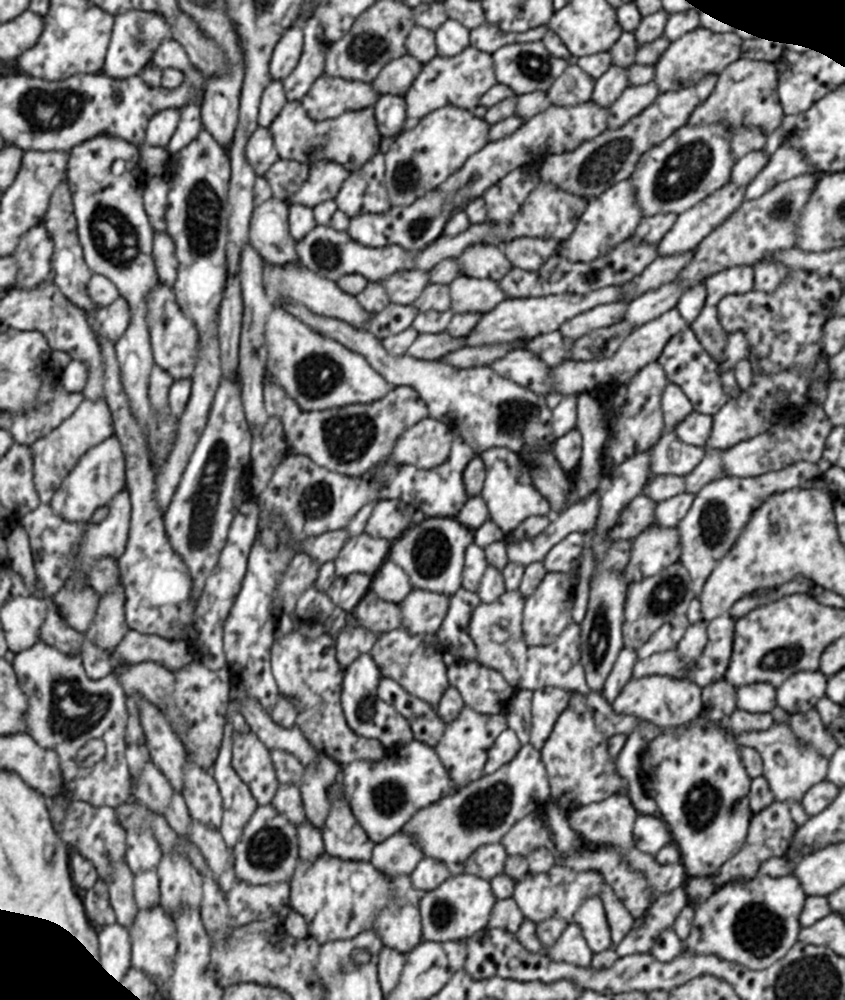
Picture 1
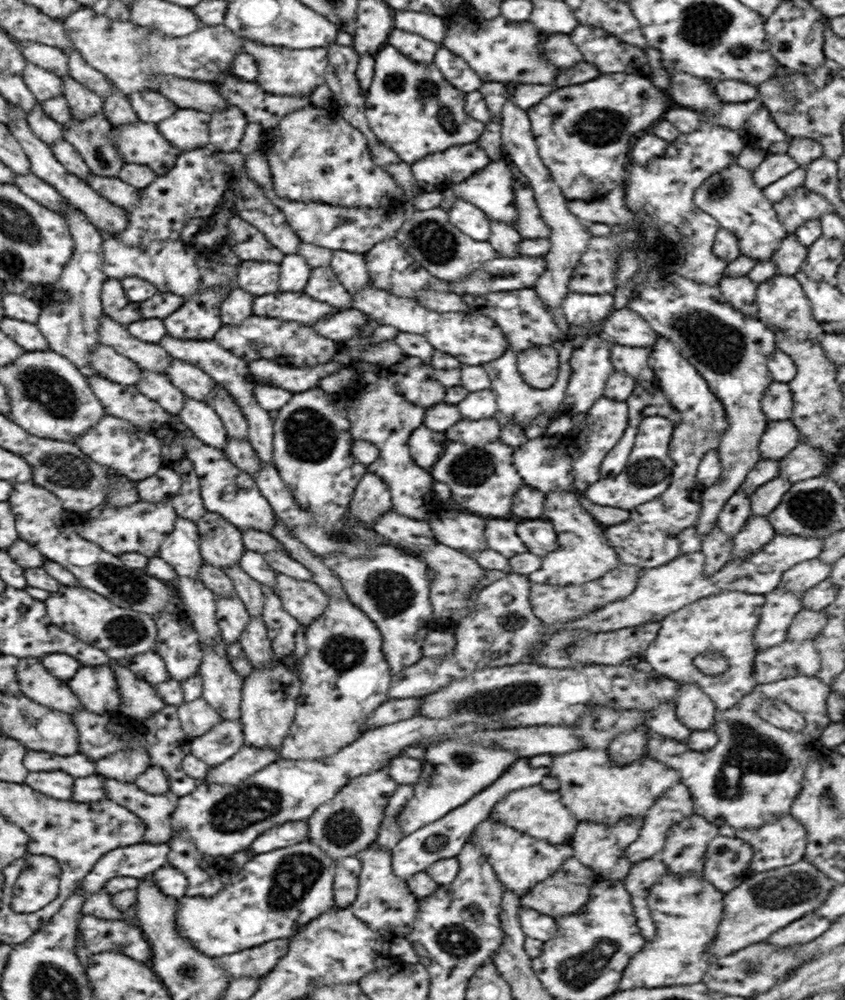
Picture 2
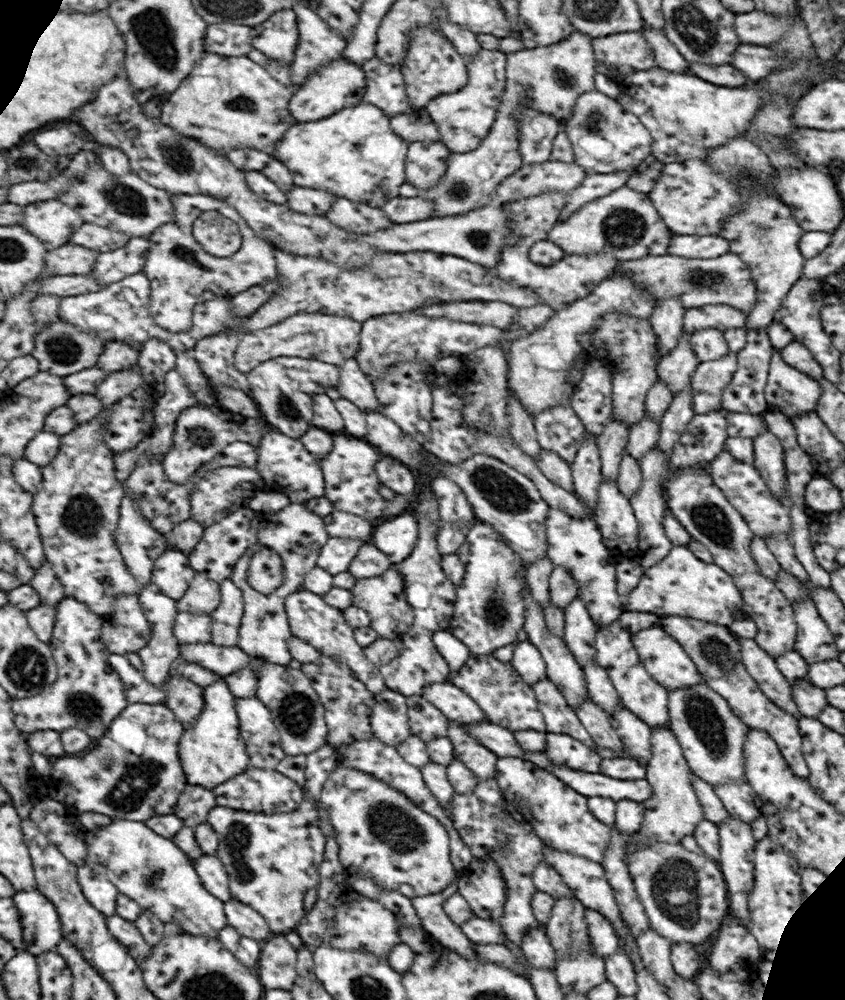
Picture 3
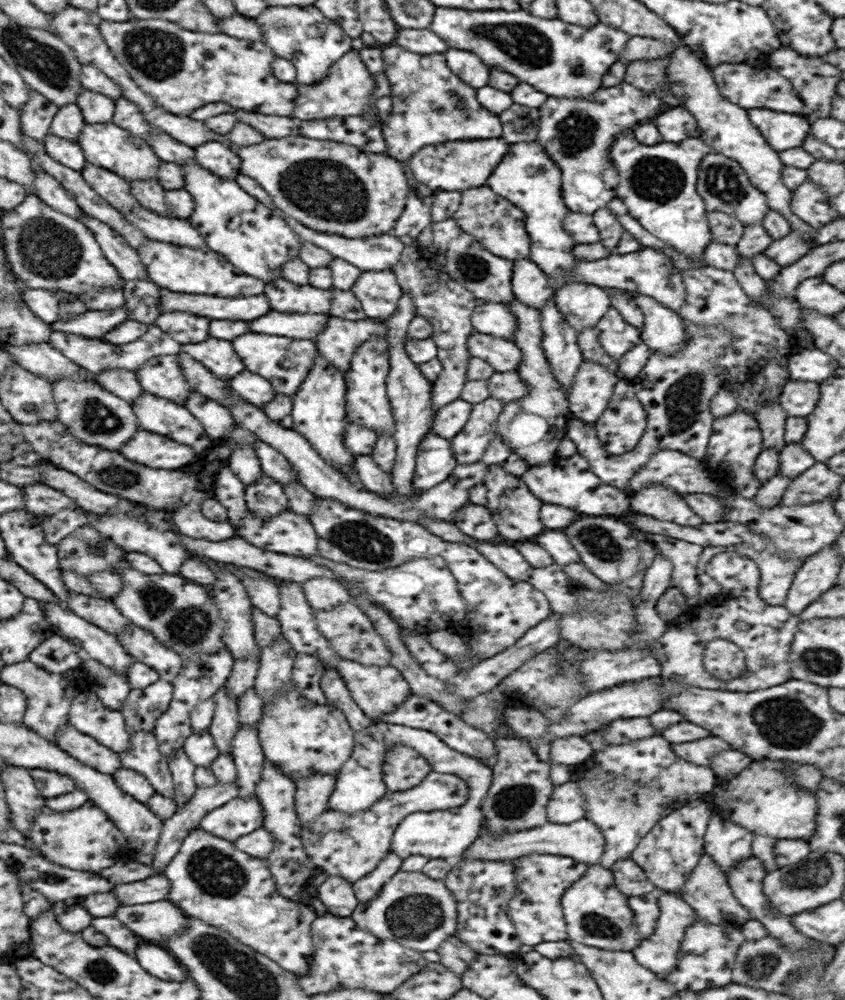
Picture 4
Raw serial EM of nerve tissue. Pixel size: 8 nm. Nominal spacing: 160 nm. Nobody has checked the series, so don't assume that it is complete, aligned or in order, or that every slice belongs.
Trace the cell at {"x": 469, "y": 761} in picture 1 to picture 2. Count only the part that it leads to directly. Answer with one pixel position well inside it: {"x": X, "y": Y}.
{"x": 634, "y": 361}

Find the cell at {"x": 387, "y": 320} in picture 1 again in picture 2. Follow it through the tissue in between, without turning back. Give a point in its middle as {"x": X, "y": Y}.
{"x": 288, "y": 638}

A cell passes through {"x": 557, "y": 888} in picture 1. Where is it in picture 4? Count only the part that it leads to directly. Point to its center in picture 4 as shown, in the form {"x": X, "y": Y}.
{"x": 723, "y": 184}

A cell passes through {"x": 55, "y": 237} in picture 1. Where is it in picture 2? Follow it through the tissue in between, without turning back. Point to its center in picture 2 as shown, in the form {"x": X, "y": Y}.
{"x": 259, "y": 961}

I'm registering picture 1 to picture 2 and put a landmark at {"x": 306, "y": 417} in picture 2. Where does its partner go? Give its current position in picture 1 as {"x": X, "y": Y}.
{"x": 537, "y": 427}

